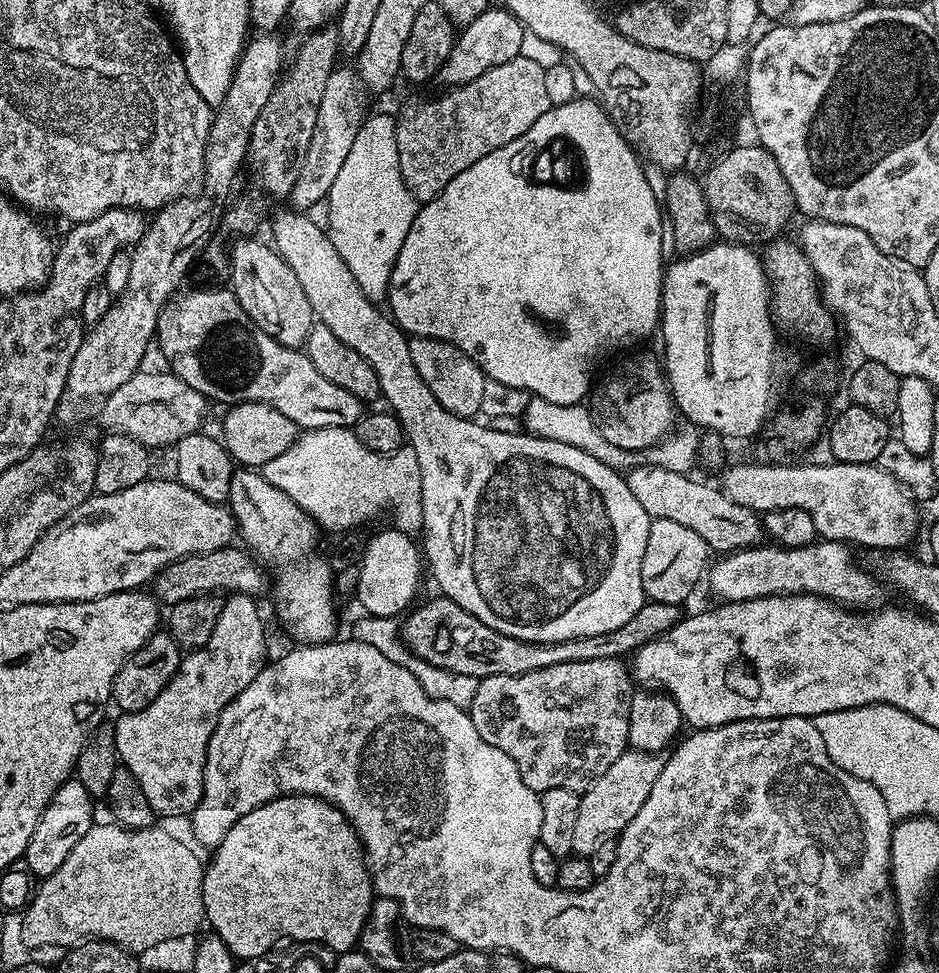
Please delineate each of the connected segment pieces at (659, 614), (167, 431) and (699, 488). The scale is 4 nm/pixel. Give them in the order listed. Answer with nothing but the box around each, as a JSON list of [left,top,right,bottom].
[[400,597,682,680],[100,370,206,450],[626,463,765,554]]

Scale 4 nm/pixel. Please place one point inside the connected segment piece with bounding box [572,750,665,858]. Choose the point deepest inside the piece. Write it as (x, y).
(605, 809)

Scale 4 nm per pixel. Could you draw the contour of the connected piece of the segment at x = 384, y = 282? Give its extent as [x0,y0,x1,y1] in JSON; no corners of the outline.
[326,112,418,302]

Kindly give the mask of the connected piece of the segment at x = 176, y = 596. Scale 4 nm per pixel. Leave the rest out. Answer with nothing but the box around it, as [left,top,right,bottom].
[154,546,270,606]

